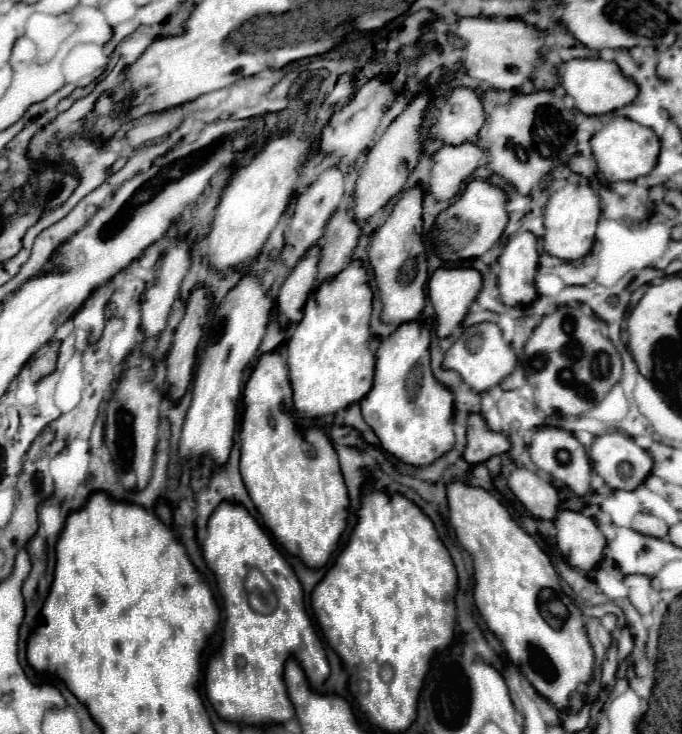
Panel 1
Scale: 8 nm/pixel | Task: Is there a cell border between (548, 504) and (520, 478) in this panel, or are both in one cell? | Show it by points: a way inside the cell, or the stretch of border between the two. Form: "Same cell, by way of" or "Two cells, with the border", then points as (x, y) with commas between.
Same cell, by way of (540, 485)

